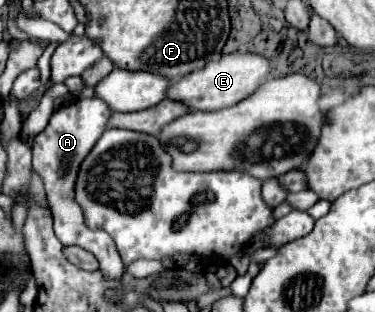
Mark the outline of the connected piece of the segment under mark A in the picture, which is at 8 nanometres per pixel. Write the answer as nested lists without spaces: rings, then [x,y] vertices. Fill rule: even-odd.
[[[76,99],[74,103],[64,105],[62,109],[54,111],[50,117],[48,127],[36,137],[34,147],[32,147],[32,167],[38,171],[38,175],[44,181],[46,195],[50,201],[52,209],[52,219],[54,219],[54,233],[62,245],[78,245],[98,259],[98,269],[106,279],[116,279],[122,277],[124,273],[124,263],[116,251],[116,245],[112,243],[110,235],[104,231],[92,231],[84,223],[84,215],[80,205],[74,201],[74,181],[80,163],[84,157],[90,153],[102,131],[106,129],[106,123],[110,119],[112,111],[108,105],[100,99]]]

